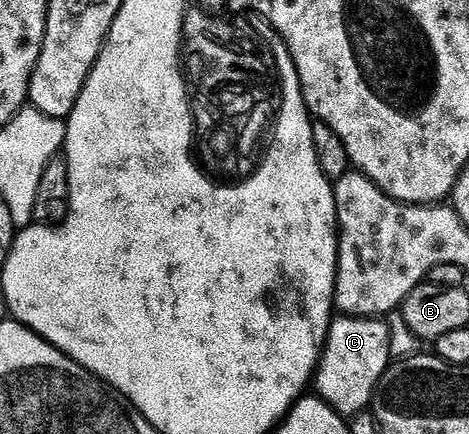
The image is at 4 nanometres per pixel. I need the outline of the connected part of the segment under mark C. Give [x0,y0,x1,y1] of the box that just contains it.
[315,316,391,416]

